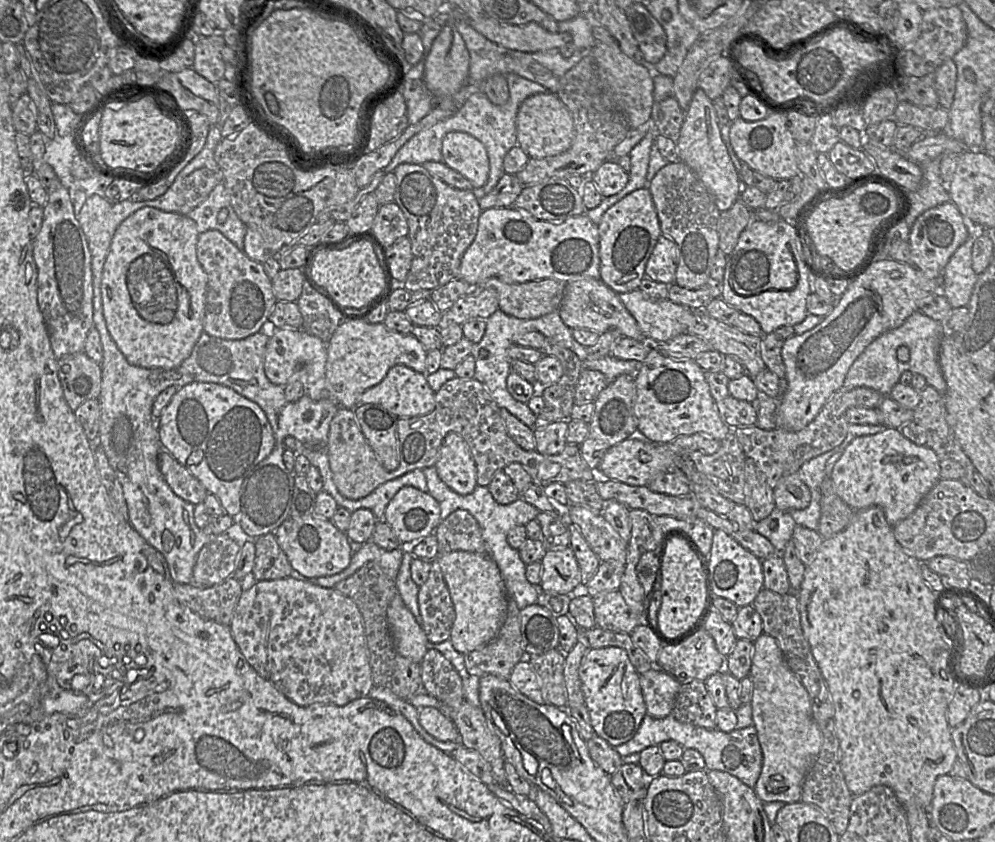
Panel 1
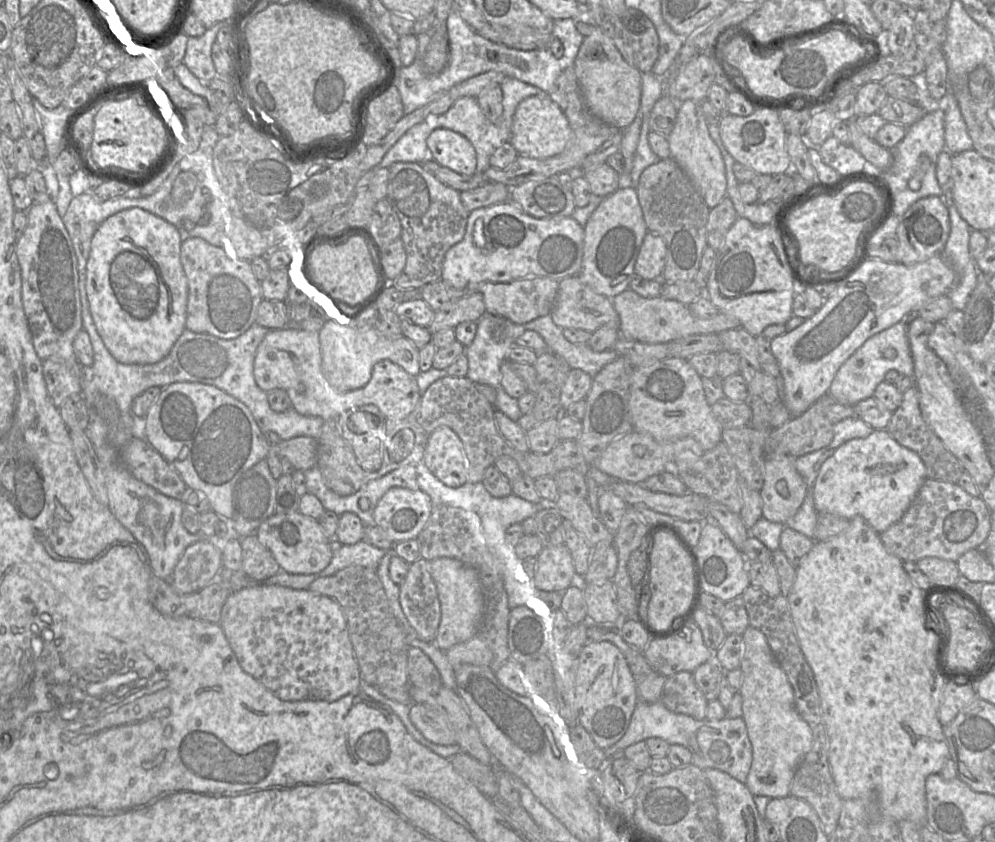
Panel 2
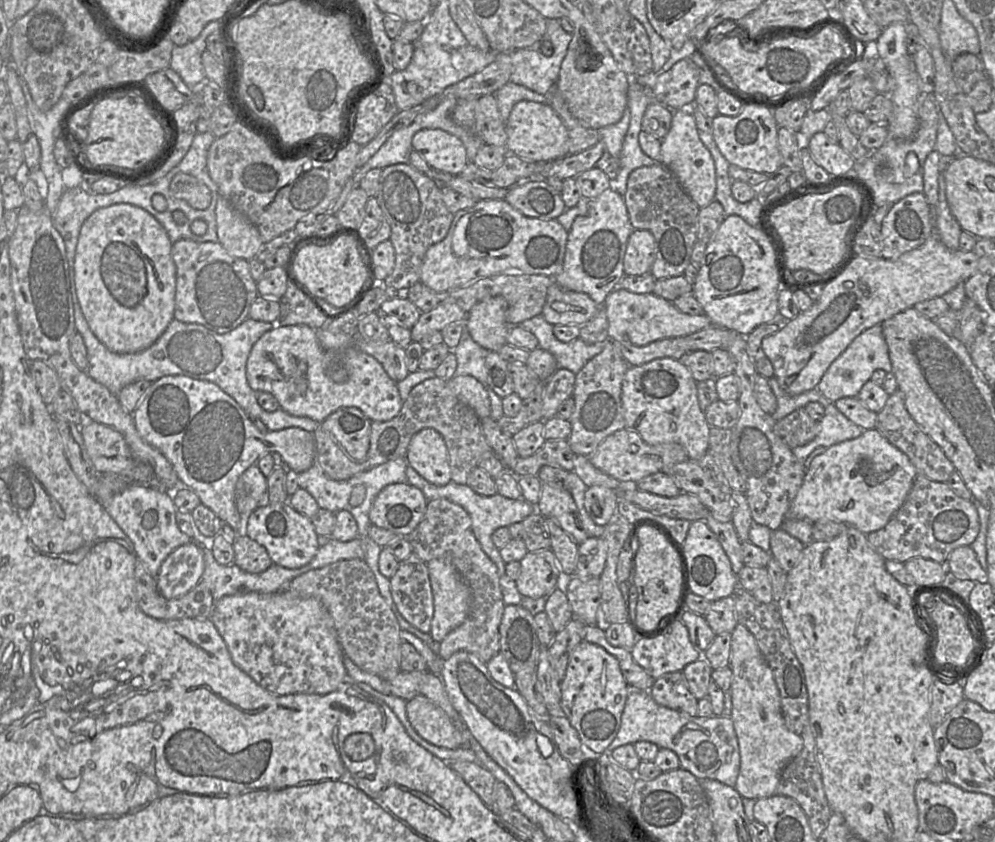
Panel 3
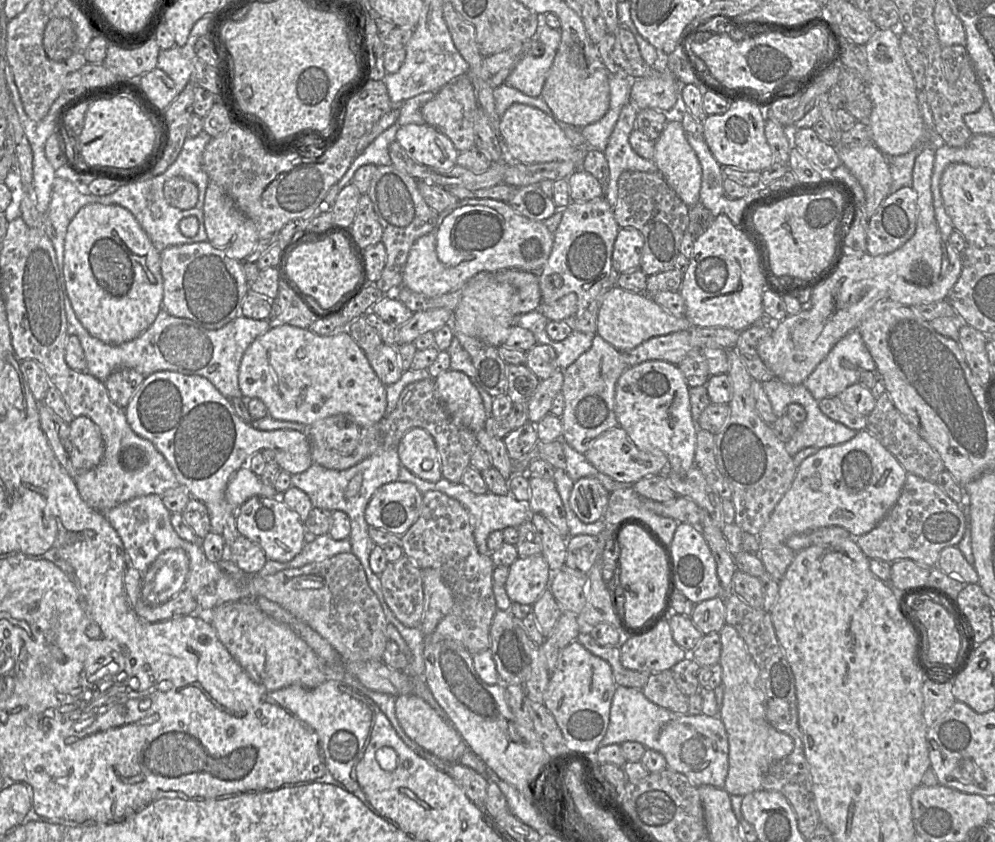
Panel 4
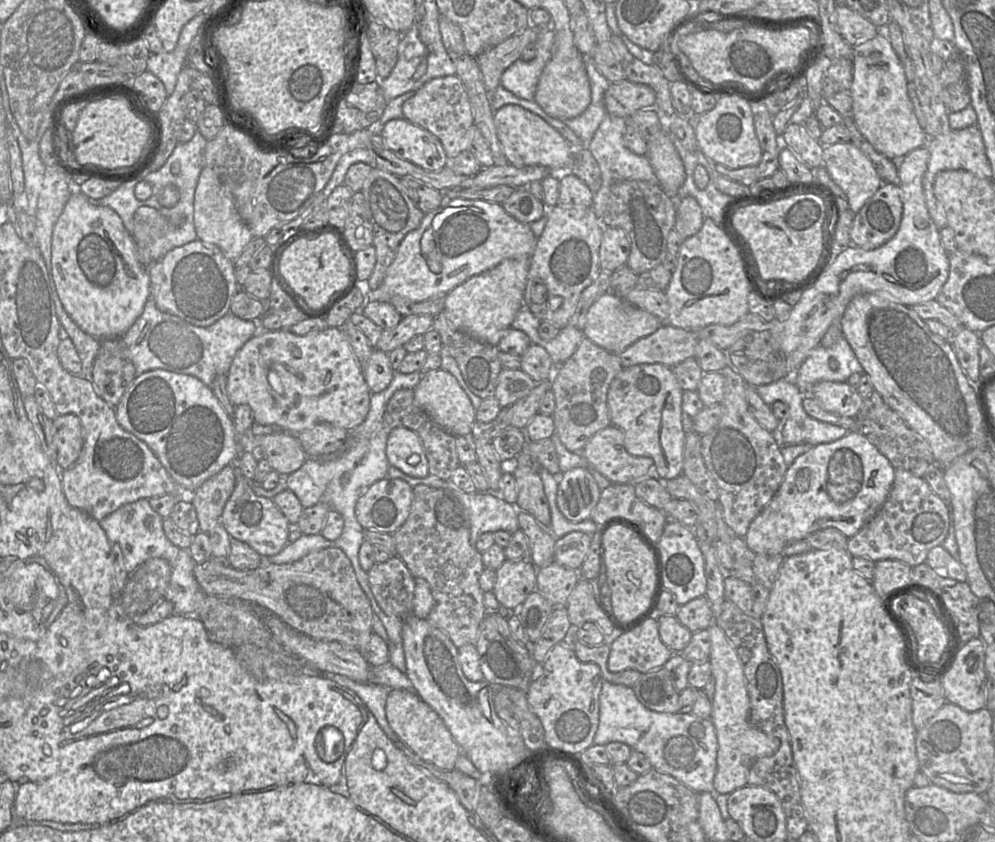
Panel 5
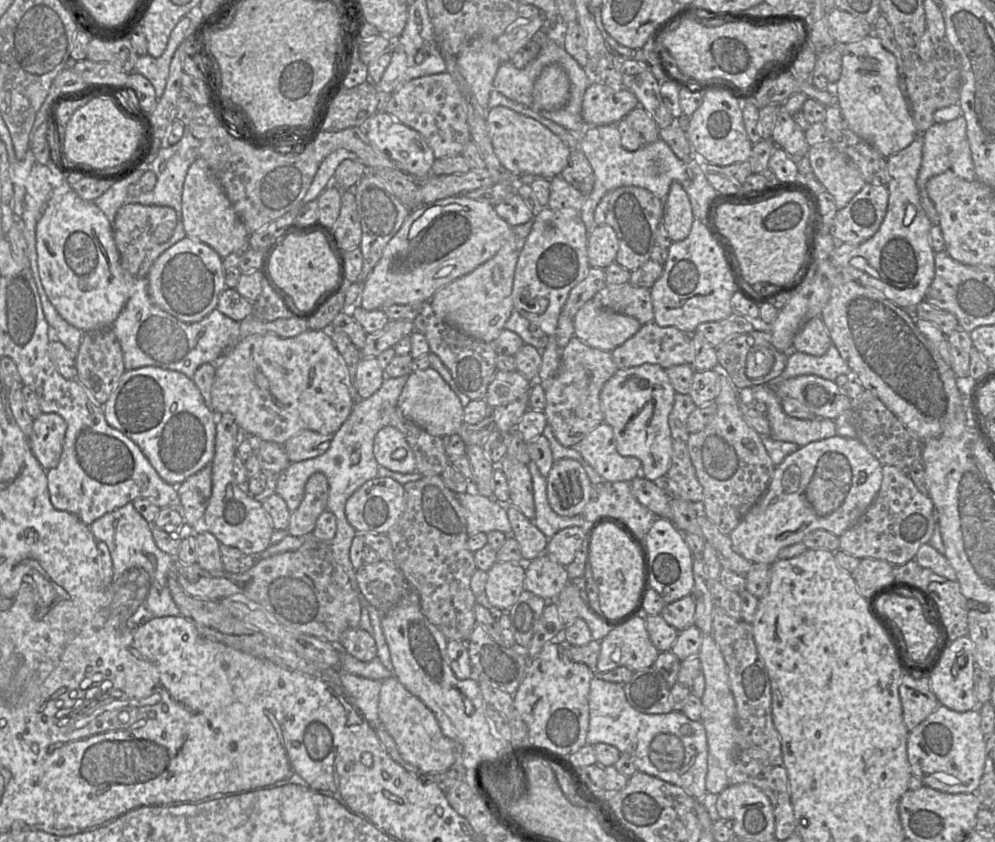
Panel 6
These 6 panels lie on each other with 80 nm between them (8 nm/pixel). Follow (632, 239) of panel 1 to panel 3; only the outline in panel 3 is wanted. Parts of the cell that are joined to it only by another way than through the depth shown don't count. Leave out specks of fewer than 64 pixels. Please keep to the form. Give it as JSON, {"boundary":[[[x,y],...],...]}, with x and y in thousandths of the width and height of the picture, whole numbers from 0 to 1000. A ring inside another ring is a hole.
{"boundary":[[[610,224],[602,234],[594,236],[589,252],[577,261],[571,274],[566,316],[556,329],[557,335],[566,343],[590,349],[601,362],[606,361],[615,346],[624,342],[622,338],[628,328],[627,305],[637,274],[624,230]]]}

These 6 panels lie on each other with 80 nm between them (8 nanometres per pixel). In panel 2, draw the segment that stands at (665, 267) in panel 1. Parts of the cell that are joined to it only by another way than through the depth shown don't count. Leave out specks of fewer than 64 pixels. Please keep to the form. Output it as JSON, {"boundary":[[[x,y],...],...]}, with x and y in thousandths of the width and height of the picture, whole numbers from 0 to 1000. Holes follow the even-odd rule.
{"boundary":[[[650,277],[639,314],[638,327],[651,333],[662,333],[669,305],[669,291],[665,281]]]}

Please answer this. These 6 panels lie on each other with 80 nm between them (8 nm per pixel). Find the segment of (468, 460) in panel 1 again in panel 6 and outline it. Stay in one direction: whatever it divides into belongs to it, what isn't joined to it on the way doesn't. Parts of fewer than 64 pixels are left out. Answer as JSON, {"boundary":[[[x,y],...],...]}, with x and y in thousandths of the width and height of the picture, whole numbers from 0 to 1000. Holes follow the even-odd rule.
{"boundary":[[[394,506],[383,508],[377,518],[376,542],[383,555],[393,559],[418,562],[418,548],[407,518]]]}

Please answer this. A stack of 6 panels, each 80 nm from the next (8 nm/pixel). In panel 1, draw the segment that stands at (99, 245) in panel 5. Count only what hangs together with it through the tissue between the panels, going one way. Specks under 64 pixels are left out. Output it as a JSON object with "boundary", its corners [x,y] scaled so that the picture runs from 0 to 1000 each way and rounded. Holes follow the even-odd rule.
{"boundary":[[[145,246],[117,272],[104,315],[104,374],[119,414],[136,435],[173,438],[192,420],[204,392],[208,327],[198,308],[196,262]]]}

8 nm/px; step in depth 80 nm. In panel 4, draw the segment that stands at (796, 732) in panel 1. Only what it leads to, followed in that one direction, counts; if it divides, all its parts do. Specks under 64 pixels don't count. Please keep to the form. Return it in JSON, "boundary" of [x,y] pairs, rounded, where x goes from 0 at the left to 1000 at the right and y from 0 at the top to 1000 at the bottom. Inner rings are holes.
{"boundary":[[[734,742],[722,751],[725,759],[727,831],[722,850],[726,855],[733,881],[733,912],[727,937],[734,944],[749,945],[766,938],[766,926],[775,909],[792,898],[798,879],[780,867],[770,854],[769,824],[764,799],[749,762]]]}

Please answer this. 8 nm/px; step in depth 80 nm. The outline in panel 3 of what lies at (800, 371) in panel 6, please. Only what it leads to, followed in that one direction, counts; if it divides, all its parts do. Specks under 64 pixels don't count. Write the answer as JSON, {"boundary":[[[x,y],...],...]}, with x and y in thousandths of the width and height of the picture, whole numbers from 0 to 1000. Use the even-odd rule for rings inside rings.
{"boundary":[[[879,386],[860,400],[850,416],[835,431],[820,462],[828,473],[837,479],[844,473],[861,471],[867,457],[874,452],[880,439],[890,442],[895,439],[892,411],[885,386]]]}

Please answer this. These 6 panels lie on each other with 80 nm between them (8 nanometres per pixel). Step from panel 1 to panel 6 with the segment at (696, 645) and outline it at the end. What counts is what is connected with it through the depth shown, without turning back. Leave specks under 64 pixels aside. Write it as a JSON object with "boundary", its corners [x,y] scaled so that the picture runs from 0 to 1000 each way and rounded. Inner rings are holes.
{"boundary":[[[640,730],[626,742],[614,746],[603,760],[601,796],[630,792],[641,797],[656,791],[663,773],[652,758],[648,732]]]}

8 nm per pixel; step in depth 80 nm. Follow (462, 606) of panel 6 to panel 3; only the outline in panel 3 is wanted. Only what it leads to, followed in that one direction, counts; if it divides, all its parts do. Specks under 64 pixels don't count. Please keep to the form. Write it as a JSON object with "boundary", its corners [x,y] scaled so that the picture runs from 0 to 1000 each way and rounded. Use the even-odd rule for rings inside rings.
{"boundary":[[[449,593],[432,594],[425,616],[408,639],[413,646],[415,658],[424,666],[430,669],[436,664],[445,664],[456,672],[473,702],[473,717],[469,734],[445,761],[439,764],[439,776],[448,784],[460,773],[467,773],[489,787],[503,772],[502,743],[509,719],[501,675],[478,640],[471,610],[463,601]]]}

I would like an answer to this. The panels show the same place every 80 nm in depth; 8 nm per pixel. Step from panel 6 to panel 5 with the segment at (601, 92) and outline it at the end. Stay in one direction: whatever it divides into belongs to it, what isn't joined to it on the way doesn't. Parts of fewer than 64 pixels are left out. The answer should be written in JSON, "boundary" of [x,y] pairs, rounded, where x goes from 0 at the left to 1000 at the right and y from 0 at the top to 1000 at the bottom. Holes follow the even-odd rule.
{"boundary":[[[625,96],[614,100],[607,114],[607,126],[611,137],[632,140],[638,133],[657,128],[658,108],[646,100]]]}

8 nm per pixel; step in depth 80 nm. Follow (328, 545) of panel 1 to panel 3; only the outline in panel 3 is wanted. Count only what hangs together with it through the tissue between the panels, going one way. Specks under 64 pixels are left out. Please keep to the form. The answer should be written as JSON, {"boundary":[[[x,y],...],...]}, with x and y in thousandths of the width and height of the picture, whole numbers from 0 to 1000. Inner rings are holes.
{"boundary":[[[268,599],[255,606],[245,620],[245,635],[264,648],[275,670],[302,675],[310,670],[322,650],[322,641],[311,614],[290,599]]]}

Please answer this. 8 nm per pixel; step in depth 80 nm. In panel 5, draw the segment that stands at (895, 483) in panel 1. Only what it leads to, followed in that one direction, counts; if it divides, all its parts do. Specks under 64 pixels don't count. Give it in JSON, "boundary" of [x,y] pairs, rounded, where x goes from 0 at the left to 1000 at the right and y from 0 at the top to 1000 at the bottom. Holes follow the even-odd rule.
{"boundary":[[[855,512],[837,525],[819,529],[792,553],[783,581],[756,618],[747,640],[760,659],[777,660],[784,658],[791,646],[810,640],[815,633],[830,627],[840,627],[854,639],[888,599],[897,575],[898,559],[893,546],[862,512]]]}

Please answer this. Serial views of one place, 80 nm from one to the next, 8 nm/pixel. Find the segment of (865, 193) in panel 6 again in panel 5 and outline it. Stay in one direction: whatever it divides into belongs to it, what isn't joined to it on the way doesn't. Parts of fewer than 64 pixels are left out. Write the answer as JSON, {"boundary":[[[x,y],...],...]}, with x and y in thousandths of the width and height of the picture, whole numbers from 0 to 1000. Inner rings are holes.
{"boundary":[[[887,217],[859,255],[854,271],[855,293],[880,296],[899,280],[908,255],[907,227],[903,220]]]}

